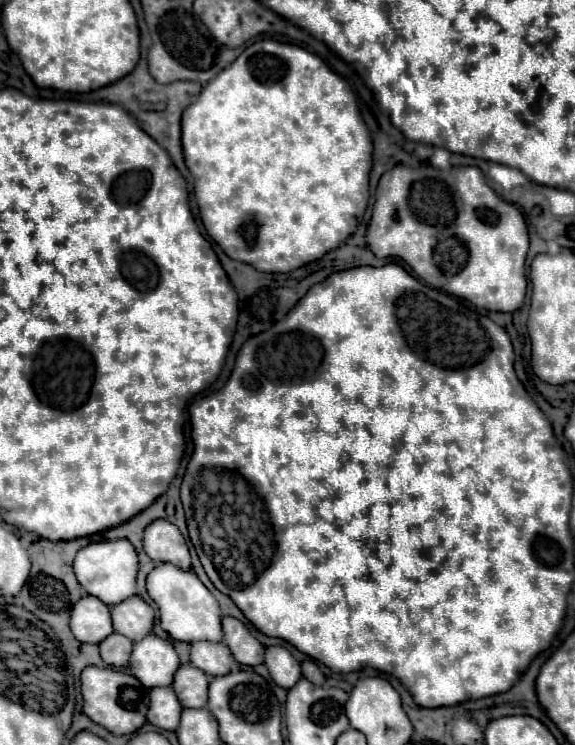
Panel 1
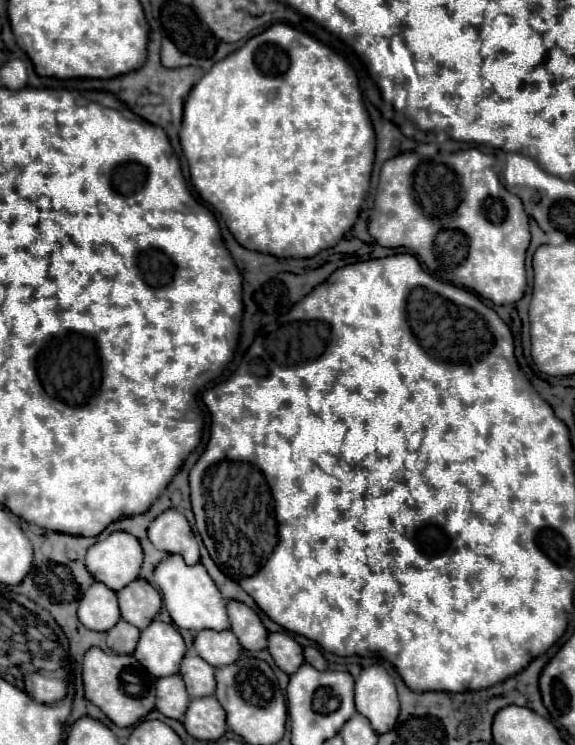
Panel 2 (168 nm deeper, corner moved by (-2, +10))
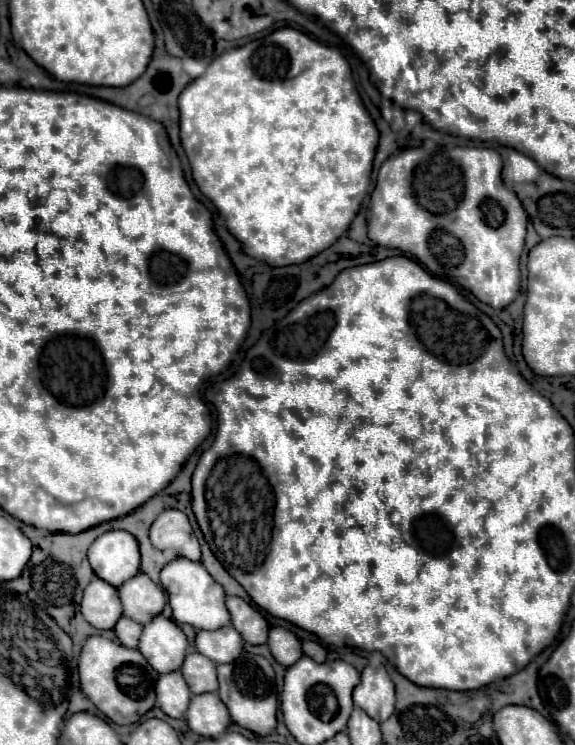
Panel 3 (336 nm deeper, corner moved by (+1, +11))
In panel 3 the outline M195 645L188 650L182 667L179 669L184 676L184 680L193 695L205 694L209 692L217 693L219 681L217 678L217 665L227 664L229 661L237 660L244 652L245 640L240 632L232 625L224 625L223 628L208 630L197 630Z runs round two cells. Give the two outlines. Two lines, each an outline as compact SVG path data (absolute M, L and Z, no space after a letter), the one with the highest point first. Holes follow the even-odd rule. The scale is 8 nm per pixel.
M224 625L223 628L212 631L197 630L195 640L193 650L217 665L237 660L237 657L244 652L245 640L232 625Z
M188 650L179 670L193 695L217 693L219 690L217 664L198 651Z

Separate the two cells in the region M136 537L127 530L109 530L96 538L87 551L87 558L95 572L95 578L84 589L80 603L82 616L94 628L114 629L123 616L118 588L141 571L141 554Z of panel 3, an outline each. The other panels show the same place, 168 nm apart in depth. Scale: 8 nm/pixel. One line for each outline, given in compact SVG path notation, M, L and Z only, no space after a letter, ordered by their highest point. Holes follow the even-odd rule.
M109 530L96 538L87 551L95 576L118 589L141 571L136 537L127 530Z
M98 576L84 589L80 610L83 618L100 631L114 629L123 616L118 589Z

